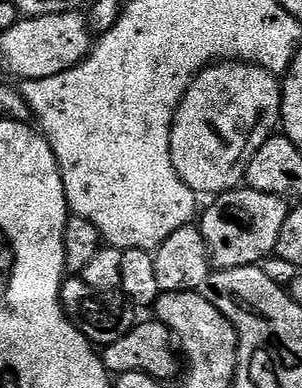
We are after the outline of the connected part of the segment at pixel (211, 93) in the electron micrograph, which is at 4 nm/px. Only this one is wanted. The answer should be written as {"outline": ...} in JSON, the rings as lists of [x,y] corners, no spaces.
{"outline":[[[216,62],[193,79],[188,92],[176,107],[170,134],[172,161],[180,177],[191,186],[193,192],[219,194],[237,187],[245,179],[252,156],[273,135],[275,128],[272,127],[281,123],[281,95],[281,81],[259,64],[251,62]]]}

